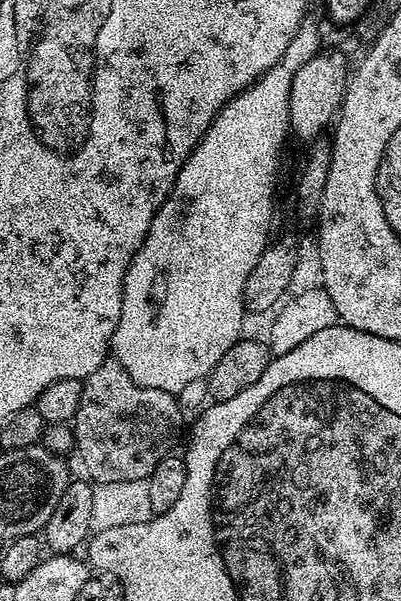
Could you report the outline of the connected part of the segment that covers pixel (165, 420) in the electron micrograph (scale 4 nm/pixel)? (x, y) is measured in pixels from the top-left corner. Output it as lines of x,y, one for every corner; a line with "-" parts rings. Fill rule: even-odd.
114,357
105,359
102,366
83,380
82,405
72,422
75,448
82,457
85,474
95,484
147,478
158,461
173,450
172,445
182,427
182,414
184,409
173,392
138,386

